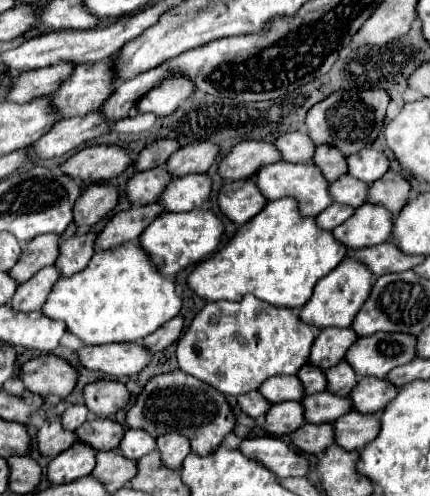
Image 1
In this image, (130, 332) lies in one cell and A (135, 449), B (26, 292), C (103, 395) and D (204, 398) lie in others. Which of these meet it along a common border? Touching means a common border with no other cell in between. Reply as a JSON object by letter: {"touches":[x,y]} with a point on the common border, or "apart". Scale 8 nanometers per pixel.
{"A":"apart","B":{"touches":[49,292]},"C":"apart","D":"apart"}

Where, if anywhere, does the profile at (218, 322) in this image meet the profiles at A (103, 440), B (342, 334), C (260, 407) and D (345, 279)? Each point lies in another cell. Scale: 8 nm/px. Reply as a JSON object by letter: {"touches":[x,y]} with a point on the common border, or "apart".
{"A":"apart","B":{"touches":[312,346]},"C":{"touches":[248,392]},"D":{"touches":[306,322]}}

